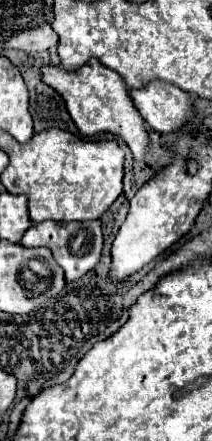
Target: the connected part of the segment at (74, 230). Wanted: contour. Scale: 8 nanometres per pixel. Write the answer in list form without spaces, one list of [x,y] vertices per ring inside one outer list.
[[[41,222],[33,224],[21,238],[21,244],[27,248],[39,248],[45,246],[51,250],[55,262],[63,268],[65,282],[71,284],[85,276],[89,270],[93,270],[99,264],[101,258],[101,246],[103,246],[103,234],[101,234],[101,222],[71,222],[71,224],[55,224],[55,222]]]

